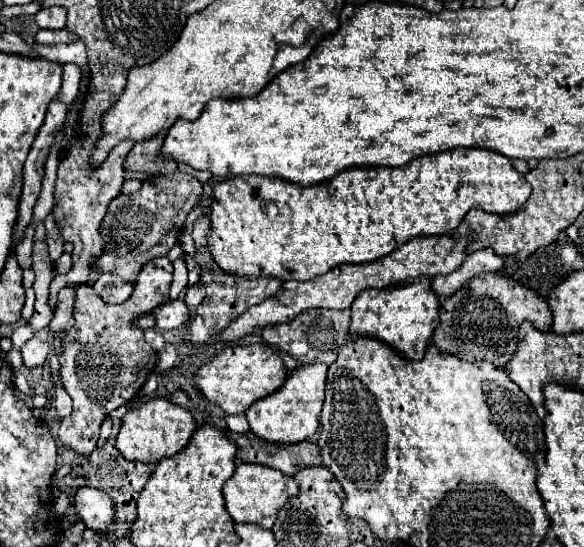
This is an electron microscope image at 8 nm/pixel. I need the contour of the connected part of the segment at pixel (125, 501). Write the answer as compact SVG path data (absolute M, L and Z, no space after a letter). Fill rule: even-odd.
M105 442L93 454L77 456L71 462L71 472L65 476L65 484L71 490L77 490L81 486L89 486L89 488L97 488L97 490L107 492L111 496L111 500L115 500L115 520L123 520L123 522L133 524L137 518L139 492L145 486L145 482L149 480L149 476L151 476L151 468L147 464L125 460L111 442Z

